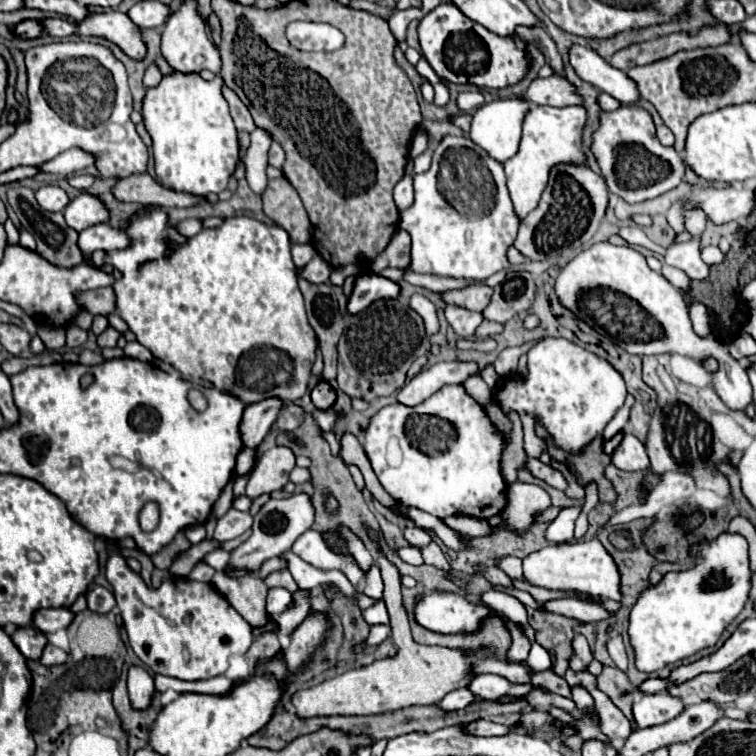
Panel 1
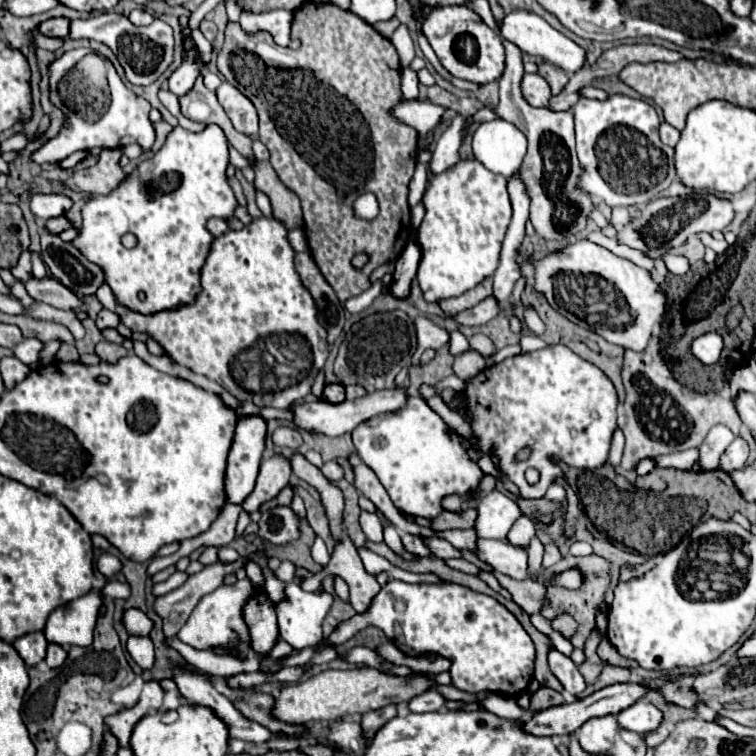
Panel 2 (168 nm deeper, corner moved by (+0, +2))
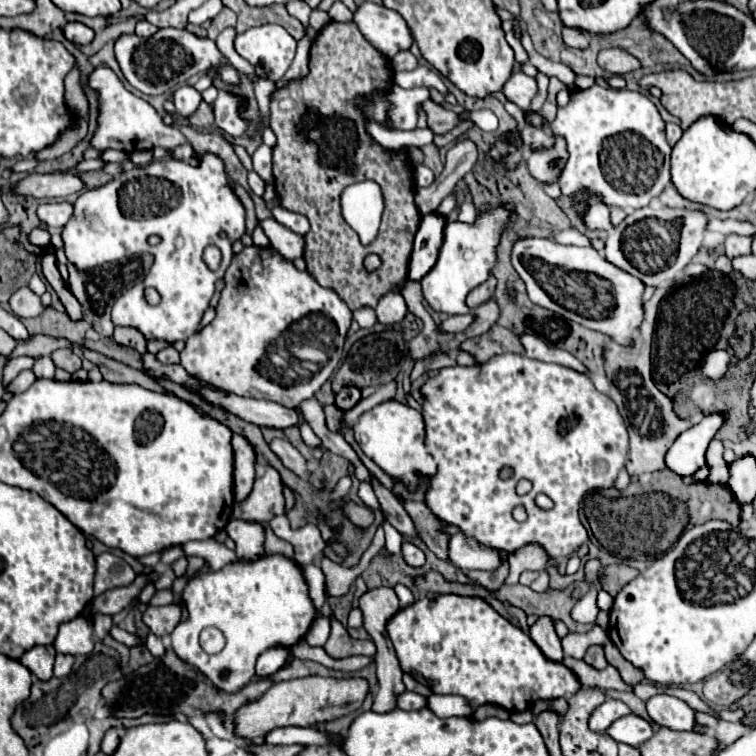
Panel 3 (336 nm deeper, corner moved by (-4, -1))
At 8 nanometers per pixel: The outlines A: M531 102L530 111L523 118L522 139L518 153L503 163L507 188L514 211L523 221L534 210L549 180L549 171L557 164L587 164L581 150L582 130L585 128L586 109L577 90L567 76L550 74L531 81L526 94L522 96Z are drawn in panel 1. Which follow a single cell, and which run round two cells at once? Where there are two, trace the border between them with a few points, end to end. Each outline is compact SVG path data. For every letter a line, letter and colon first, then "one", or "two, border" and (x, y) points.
A: two, border (532, 103), (559, 107), (580, 105)

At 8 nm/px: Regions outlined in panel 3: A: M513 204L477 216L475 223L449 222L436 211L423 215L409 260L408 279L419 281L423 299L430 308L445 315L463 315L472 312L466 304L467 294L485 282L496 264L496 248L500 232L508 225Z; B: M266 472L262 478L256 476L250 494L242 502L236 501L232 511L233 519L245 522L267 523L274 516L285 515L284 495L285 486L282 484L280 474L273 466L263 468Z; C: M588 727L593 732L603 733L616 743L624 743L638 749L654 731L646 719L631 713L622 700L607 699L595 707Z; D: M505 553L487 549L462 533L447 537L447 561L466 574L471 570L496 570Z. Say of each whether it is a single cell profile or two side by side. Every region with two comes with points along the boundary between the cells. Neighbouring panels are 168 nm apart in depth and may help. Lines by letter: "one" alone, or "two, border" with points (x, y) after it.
A: two, border (447, 221), (443, 227), (443, 237), (437, 260), (418, 280)
B: one
C: two, border (631, 713), (616, 718), (604, 730), (604, 733)
D: one

